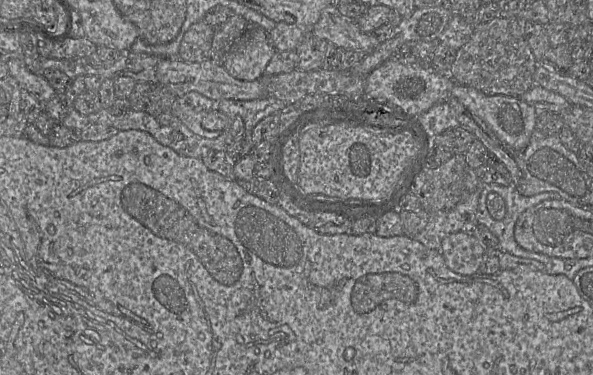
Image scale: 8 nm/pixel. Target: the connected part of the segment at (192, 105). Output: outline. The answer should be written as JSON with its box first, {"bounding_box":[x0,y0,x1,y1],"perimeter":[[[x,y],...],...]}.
{"bounding_box":[171,92,222,138],"perimeter":[[[188,92],[176,98],[171,113],[194,134],[204,138],[217,138],[222,131],[207,130],[201,124],[203,117],[214,109],[215,103],[198,92]]]}

